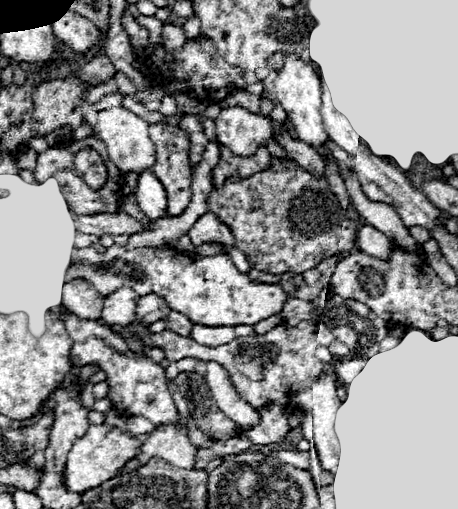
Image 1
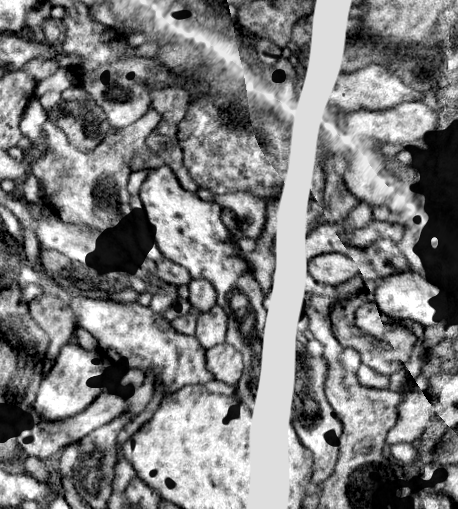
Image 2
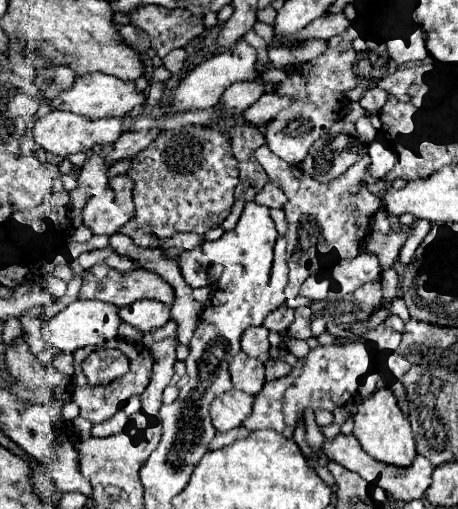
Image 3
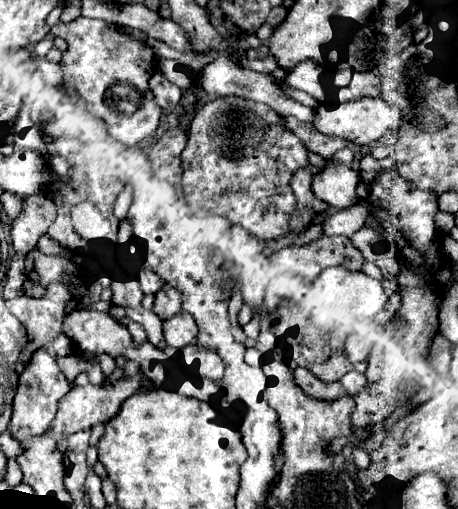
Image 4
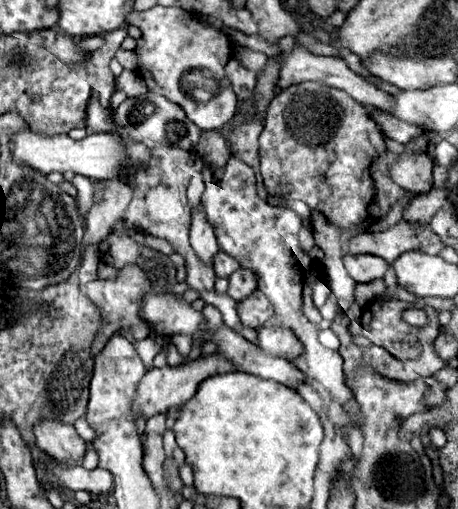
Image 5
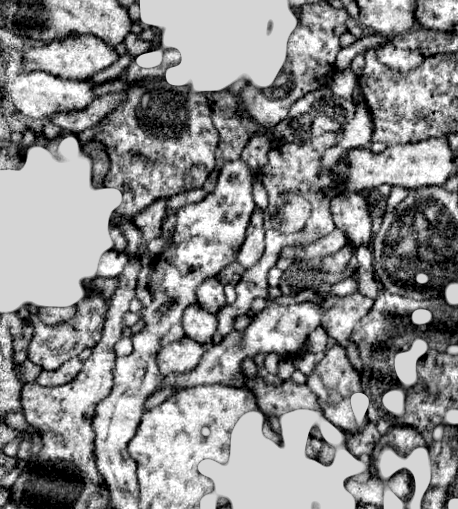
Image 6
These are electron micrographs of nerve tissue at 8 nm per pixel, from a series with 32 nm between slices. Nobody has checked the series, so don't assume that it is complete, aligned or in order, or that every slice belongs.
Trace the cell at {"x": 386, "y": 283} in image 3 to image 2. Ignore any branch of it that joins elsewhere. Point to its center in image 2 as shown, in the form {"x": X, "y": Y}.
{"x": 29, "y": 243}

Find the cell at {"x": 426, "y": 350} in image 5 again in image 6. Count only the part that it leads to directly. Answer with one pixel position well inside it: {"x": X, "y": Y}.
{"x": 52, "y": 346}

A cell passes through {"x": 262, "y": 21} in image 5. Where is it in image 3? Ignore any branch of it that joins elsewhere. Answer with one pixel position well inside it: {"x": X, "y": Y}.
{"x": 245, "y": 3}

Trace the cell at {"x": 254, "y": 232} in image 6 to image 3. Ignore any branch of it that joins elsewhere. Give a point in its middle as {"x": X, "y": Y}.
{"x": 280, "y": 271}

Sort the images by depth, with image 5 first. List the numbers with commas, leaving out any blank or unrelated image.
5, 4, 6, 1, 3, 2

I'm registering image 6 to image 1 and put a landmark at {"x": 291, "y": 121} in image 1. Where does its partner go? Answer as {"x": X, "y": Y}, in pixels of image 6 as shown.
{"x": 70, "y": 107}

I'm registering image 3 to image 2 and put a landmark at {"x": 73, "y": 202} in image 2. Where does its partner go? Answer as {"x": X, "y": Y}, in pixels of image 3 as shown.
{"x": 342, "y": 236}

